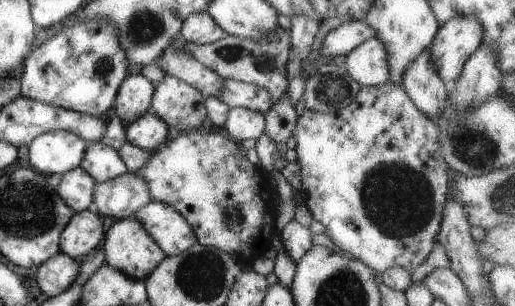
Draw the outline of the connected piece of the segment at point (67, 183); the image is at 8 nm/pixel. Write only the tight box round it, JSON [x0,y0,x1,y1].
[55,165,96,213]

